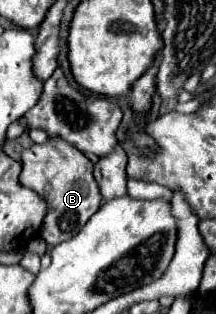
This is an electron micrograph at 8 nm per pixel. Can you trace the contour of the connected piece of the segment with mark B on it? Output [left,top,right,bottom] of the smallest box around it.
[19,137,101,245]

